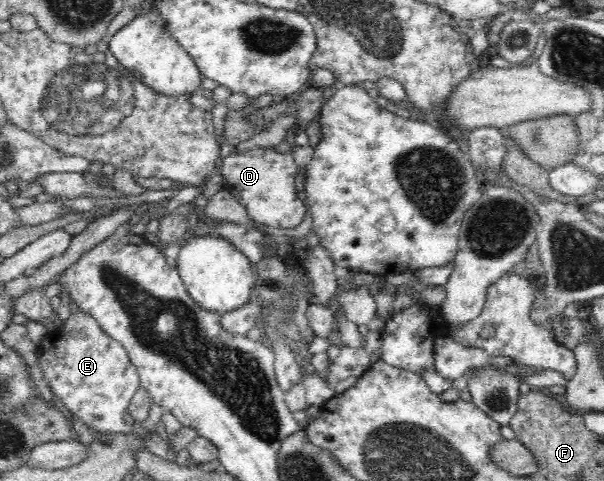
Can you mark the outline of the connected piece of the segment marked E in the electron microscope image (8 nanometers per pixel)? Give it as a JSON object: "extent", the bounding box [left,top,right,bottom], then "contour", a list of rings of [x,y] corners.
{"extent":[37,314,141,434],"contour":[[[73,314],[66,324],[56,327],[38,346],[37,364],[45,373],[53,393],[74,416],[99,433],[137,434],[138,429],[127,423],[123,416],[141,388],[137,369],[125,347],[109,337],[89,314]]]}

